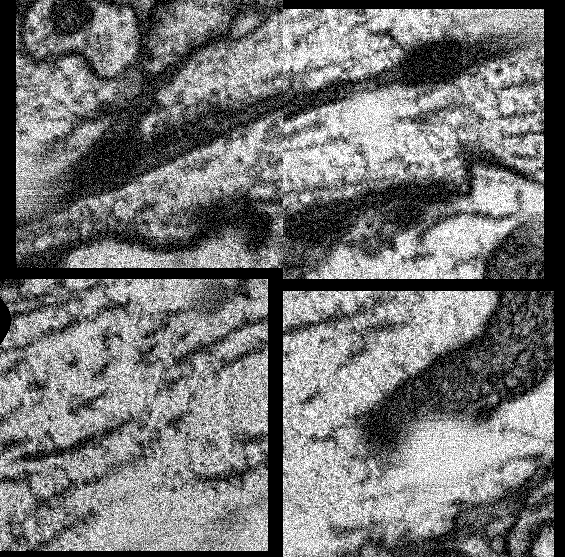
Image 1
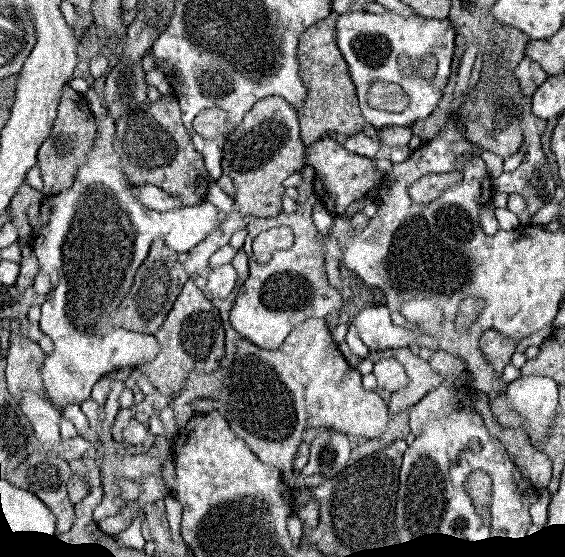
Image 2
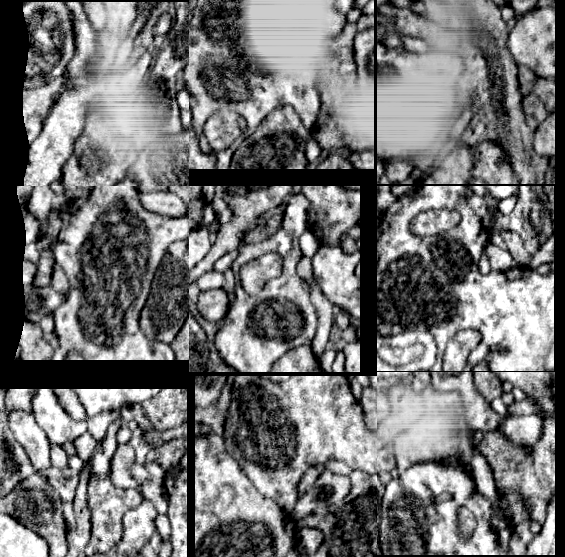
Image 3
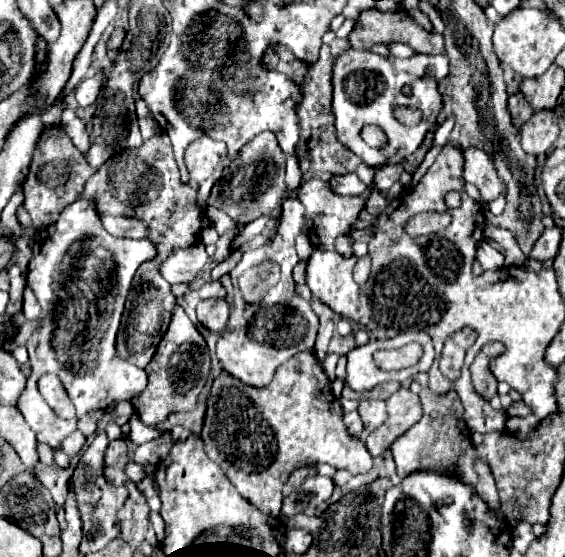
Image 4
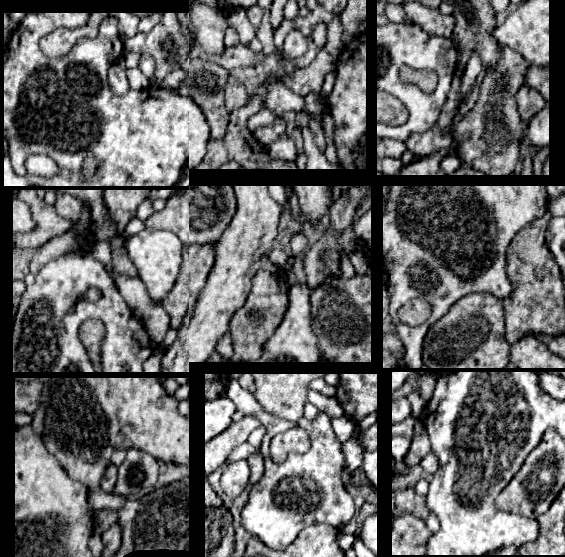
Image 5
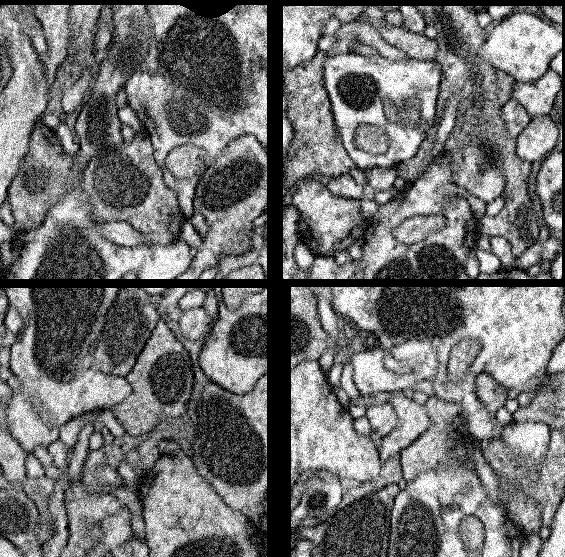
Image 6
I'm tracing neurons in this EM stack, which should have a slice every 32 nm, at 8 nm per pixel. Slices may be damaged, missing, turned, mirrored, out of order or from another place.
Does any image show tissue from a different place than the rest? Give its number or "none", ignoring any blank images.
1

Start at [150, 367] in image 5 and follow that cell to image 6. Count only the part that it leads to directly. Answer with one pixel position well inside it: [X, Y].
[529, 554]

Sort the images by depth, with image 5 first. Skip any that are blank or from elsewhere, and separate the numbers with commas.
5, 2, 6, 3, 4

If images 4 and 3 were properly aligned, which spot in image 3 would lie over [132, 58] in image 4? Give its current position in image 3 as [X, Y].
[176, 47]

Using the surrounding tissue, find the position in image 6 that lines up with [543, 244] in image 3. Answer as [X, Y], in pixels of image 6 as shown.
[530, 246]

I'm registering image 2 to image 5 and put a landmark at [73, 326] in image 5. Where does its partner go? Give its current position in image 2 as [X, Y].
[457, 479]

